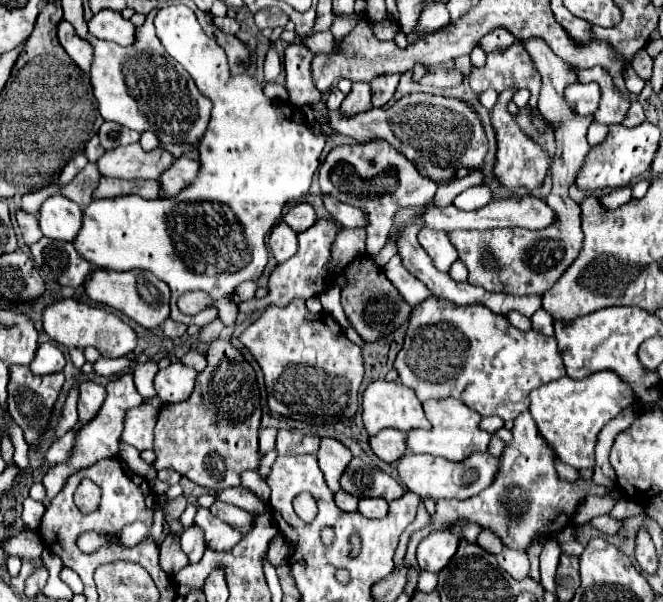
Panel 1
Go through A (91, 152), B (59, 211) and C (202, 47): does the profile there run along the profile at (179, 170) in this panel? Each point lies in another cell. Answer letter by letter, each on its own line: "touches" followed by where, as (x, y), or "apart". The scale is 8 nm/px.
A: apart
B: apart
C: touches (197, 173)

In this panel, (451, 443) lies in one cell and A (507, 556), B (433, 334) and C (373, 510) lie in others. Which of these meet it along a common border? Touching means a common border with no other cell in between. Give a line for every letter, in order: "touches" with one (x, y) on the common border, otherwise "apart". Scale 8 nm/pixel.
A: apart
B: touches (459, 400)
C: apart

